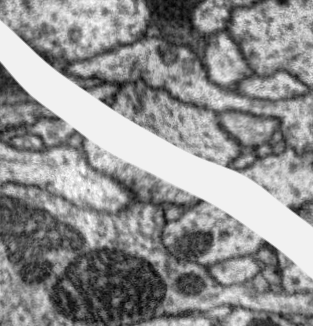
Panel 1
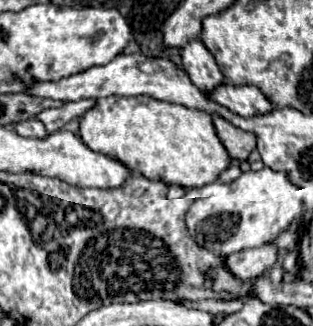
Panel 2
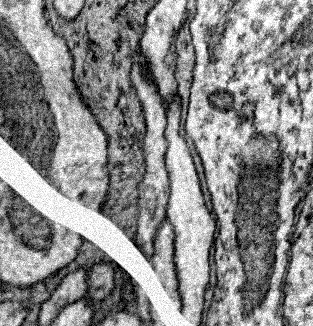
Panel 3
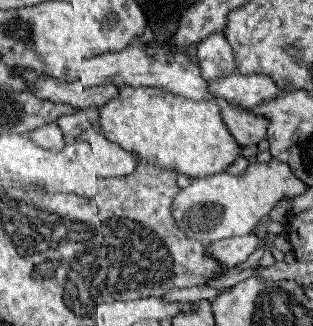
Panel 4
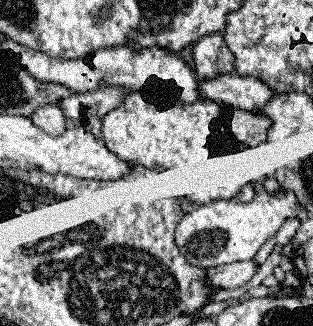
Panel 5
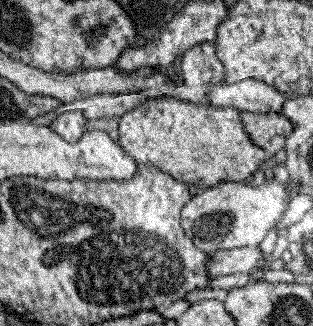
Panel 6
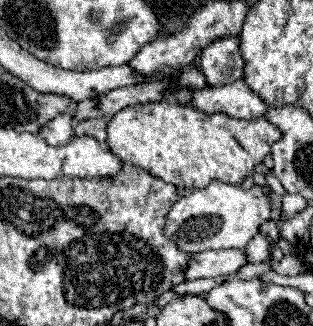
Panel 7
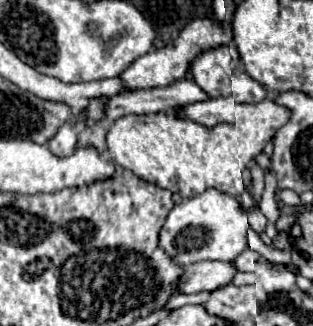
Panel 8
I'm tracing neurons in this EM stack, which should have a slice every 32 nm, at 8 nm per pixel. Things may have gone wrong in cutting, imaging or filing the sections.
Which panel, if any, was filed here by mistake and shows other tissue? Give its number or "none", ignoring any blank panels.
3

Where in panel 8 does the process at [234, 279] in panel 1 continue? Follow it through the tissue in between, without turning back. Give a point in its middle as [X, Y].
[209, 275]

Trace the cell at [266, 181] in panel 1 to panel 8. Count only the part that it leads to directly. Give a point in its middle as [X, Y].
[216, 226]

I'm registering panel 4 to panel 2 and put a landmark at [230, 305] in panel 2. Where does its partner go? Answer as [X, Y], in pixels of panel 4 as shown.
[223, 288]

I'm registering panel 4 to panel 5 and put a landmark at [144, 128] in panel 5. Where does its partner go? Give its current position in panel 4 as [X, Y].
[145, 120]

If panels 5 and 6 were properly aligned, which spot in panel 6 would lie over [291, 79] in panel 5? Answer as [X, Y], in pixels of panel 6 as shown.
[307, 84]

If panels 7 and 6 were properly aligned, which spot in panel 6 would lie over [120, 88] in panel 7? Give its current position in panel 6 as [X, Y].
[103, 92]

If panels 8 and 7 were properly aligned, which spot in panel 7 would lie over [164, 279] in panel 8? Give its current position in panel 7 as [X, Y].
[165, 266]

